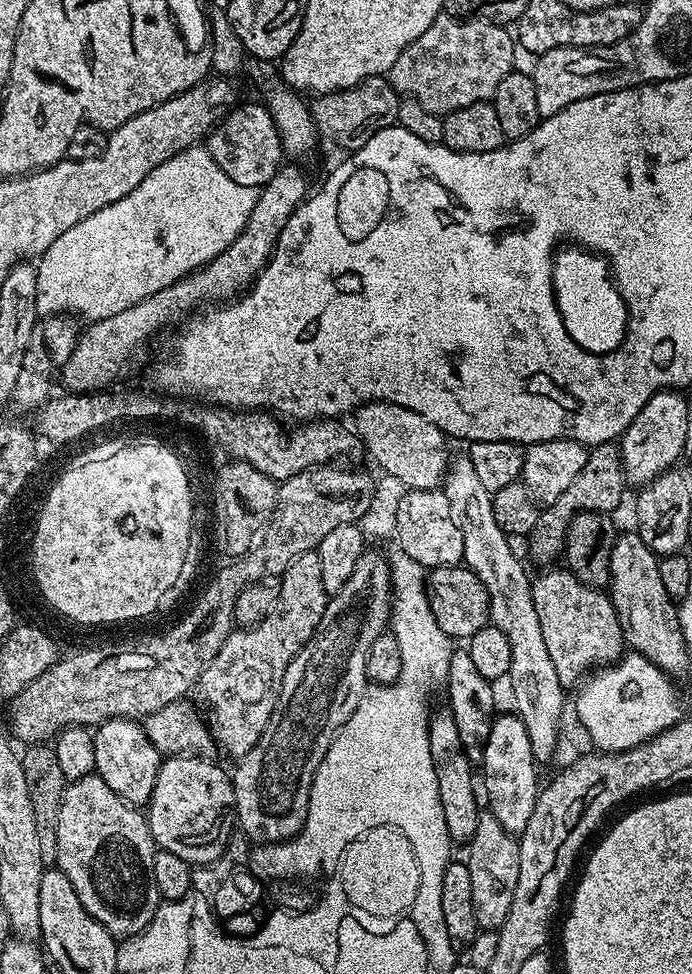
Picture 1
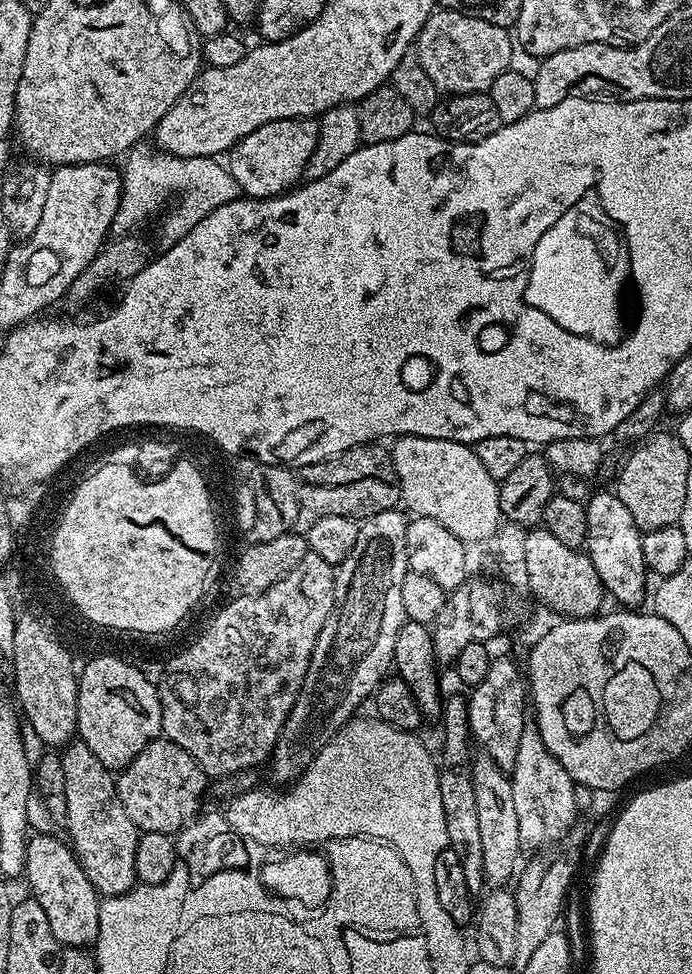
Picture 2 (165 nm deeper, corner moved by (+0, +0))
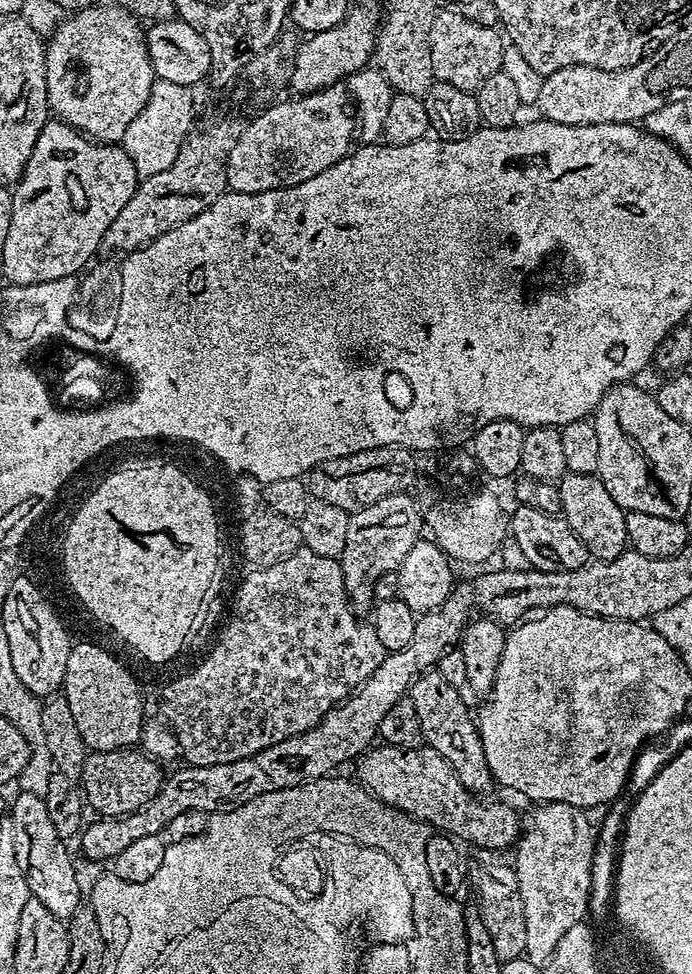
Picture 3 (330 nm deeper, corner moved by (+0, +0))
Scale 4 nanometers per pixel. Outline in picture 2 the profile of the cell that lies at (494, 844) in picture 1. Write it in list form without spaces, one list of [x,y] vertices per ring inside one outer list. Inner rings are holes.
[[[486,754],[473,759],[474,798],[478,809],[478,831],[482,837],[482,870],[485,881],[492,886],[504,886],[517,875],[521,863],[522,845],[518,834],[518,814],[514,807],[512,777]]]

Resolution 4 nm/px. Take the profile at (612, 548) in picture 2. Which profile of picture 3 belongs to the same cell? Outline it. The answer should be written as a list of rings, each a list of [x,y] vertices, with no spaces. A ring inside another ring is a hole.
[[[569,472],[558,483],[562,494],[562,519],[568,523],[570,530],[574,530],[574,534],[578,534],[582,546],[586,546],[589,557],[592,560],[613,560],[622,555],[629,547],[626,534],[626,513],[618,506],[618,502],[614,502],[614,498],[610,498],[610,490],[606,490],[599,475],[587,476],[586,474]]]

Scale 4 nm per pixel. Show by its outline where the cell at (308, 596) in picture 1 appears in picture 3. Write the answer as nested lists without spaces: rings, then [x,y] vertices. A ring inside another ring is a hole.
[[[301,546],[294,554],[290,554],[290,558],[282,558],[282,562],[274,562],[265,568],[252,570],[236,592],[236,601],[233,602],[232,613],[228,616],[228,625],[221,630],[212,653],[193,672],[170,681],[164,688],[163,719],[176,736],[180,756],[188,759],[185,761],[194,768],[229,764],[242,758],[250,758],[250,754],[258,754],[258,750],[266,750],[286,738],[297,736],[318,726],[318,722],[322,722],[322,718],[331,708],[335,708],[337,704],[341,704],[345,698],[351,696],[362,682],[366,682],[366,678],[370,678],[370,674],[374,674],[374,670],[378,670],[378,666],[382,666],[384,661],[386,650],[382,642],[378,642],[376,629],[368,622],[360,624],[359,618],[355,615],[359,616],[349,601],[340,561],[335,556],[314,554],[314,550]]]

